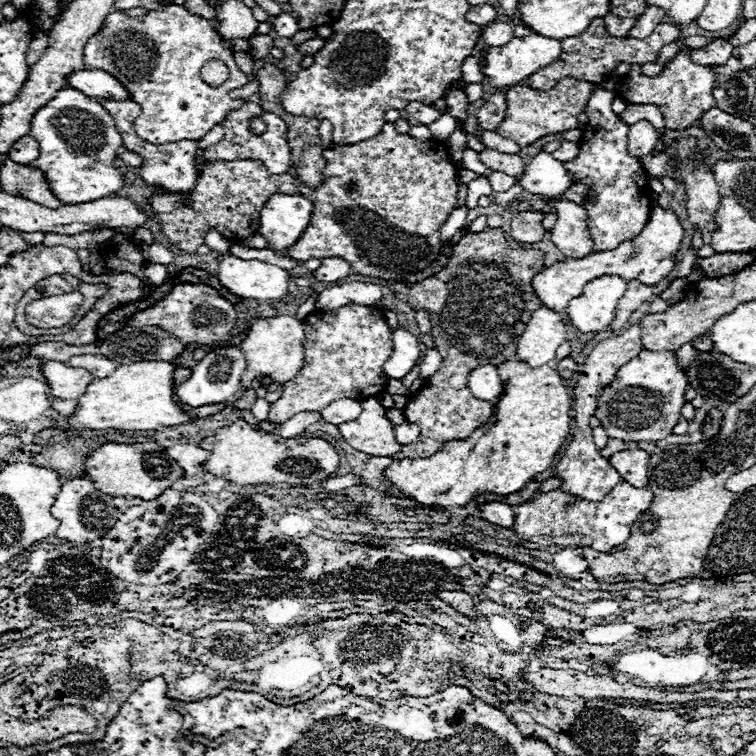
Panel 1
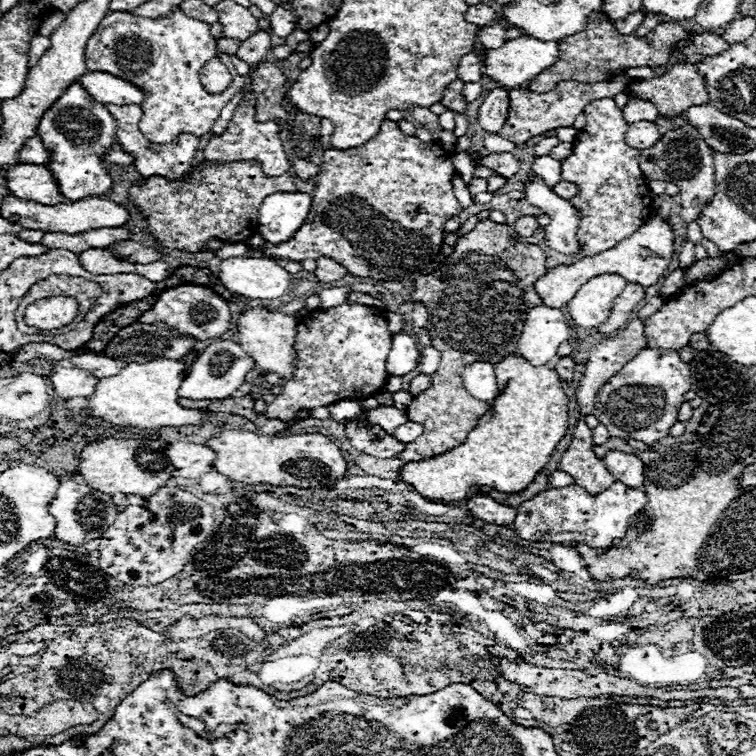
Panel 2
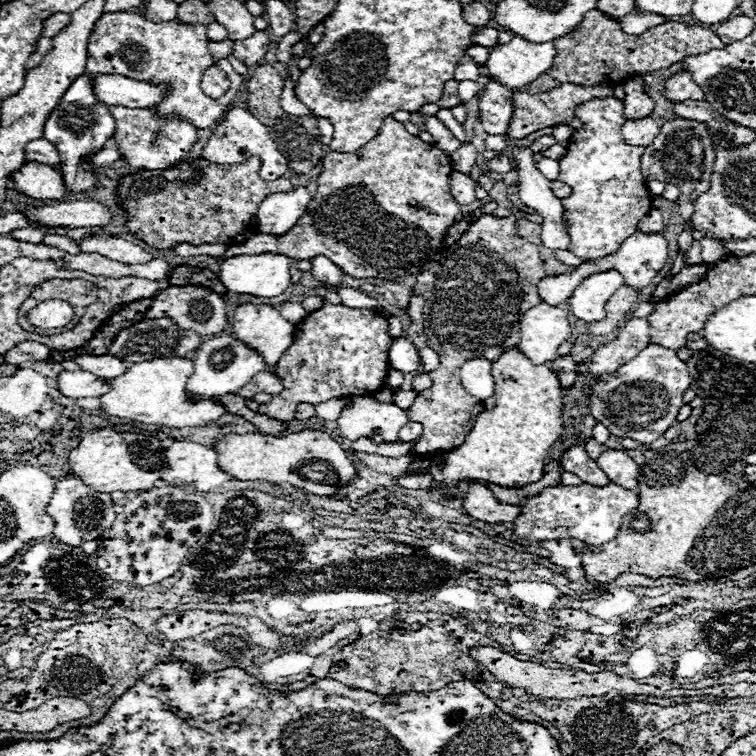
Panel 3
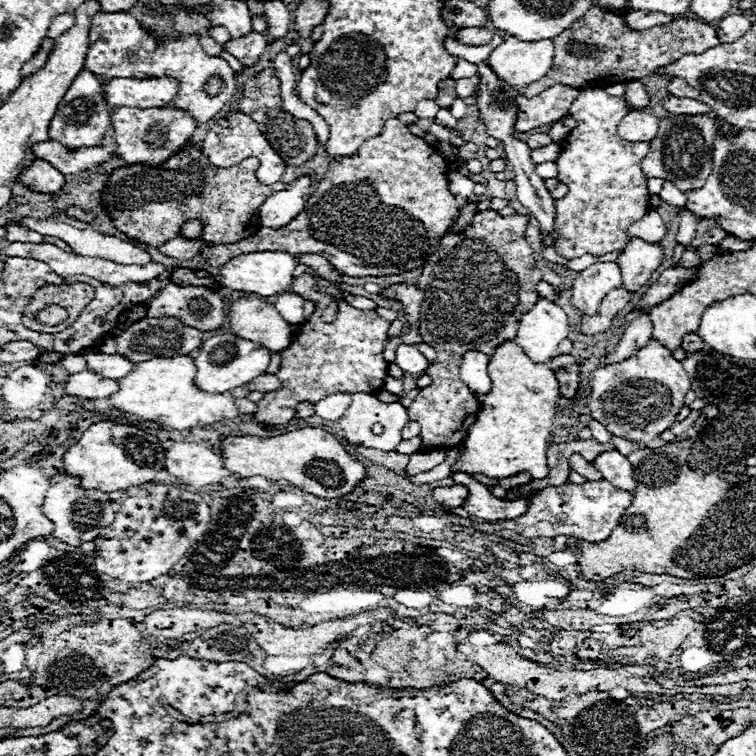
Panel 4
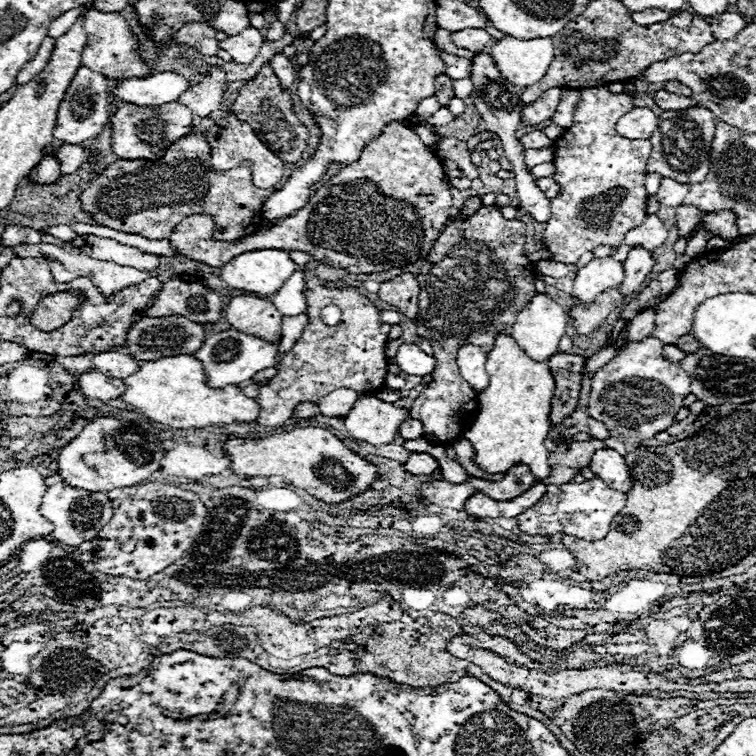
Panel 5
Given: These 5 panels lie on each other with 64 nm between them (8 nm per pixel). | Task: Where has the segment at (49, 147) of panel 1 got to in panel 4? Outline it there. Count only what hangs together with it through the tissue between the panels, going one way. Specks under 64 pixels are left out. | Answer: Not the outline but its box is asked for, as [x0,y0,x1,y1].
[48,70,110,150]

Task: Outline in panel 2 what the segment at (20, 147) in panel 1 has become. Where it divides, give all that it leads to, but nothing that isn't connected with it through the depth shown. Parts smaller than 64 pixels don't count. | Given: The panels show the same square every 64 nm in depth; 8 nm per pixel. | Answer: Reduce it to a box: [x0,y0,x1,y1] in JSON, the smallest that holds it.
[20,136,48,164]

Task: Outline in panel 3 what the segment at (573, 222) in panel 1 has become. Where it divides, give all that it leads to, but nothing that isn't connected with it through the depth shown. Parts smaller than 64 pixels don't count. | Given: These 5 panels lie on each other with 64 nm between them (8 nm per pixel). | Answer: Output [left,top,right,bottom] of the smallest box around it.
[512,148,570,250]

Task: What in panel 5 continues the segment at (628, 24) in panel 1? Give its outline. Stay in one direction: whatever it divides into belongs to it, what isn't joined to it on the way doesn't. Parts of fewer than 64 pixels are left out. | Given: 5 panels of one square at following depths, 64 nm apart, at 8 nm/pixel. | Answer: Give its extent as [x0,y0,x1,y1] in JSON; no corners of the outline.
[632,10,672,26]

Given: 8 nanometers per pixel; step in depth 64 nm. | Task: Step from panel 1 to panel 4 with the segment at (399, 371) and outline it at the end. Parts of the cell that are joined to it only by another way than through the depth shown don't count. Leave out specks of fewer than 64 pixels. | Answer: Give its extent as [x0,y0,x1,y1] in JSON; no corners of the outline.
[394,344,428,374]

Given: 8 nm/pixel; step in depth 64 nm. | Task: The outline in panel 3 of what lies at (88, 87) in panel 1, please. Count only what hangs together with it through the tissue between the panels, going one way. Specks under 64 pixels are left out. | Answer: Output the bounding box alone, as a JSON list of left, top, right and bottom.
[92,74,168,108]

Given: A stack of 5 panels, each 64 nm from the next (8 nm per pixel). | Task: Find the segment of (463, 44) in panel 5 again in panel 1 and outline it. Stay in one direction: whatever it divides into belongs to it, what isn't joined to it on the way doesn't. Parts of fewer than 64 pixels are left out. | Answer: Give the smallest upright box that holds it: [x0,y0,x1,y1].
[482,22,514,46]

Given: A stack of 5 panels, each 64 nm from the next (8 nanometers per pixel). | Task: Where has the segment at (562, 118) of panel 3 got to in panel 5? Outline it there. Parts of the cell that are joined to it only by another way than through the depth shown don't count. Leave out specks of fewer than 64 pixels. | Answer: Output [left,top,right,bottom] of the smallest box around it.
[522,88,564,126]

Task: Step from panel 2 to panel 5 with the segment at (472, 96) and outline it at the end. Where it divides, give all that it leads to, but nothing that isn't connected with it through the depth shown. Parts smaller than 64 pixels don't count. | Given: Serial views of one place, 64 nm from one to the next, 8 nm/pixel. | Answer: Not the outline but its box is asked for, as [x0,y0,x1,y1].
[454,78,474,98]

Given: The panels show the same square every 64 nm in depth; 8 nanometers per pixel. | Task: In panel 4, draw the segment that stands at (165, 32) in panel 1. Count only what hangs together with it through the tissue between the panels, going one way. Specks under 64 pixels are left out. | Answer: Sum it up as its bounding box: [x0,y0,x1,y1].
[86,12,238,124]

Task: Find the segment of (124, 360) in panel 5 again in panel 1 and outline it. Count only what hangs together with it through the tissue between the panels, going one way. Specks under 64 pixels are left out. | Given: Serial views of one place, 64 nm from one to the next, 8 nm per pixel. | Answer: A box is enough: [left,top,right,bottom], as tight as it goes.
[68,354,116,378]

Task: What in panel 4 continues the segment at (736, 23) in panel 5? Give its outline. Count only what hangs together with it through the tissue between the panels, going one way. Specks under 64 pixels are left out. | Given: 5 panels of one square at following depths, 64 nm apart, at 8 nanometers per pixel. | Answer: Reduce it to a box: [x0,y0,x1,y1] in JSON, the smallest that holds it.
[714,14,752,42]

